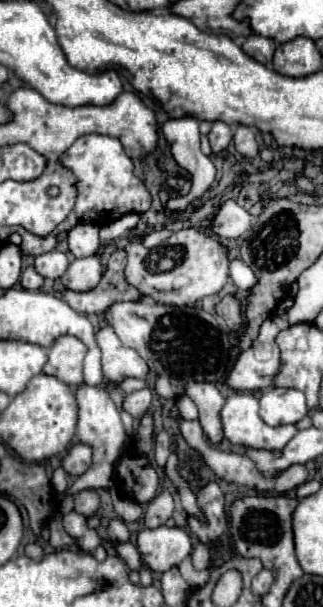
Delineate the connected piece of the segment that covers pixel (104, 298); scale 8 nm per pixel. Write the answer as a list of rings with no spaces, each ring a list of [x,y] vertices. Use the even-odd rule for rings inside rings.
[[[116,248],[96,288],[88,292],[62,290],[62,300],[66,300],[76,312],[82,312],[82,314],[100,314],[100,312],[106,312],[106,308],[112,306],[114,302],[138,300],[140,292],[134,286],[130,286],[124,278],[124,272],[122,272],[124,264],[126,264],[126,252],[122,248]]]

